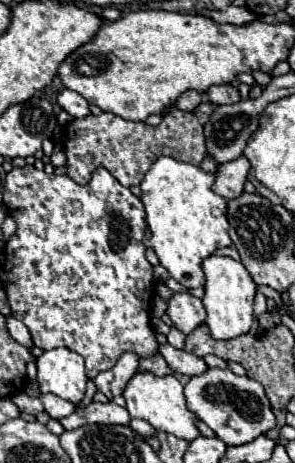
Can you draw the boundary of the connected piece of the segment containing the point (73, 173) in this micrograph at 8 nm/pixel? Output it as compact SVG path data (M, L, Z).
M168 107L160 125L150 127L148 123L132 123L114 113L88 115L82 119L72 119L66 127L66 173L78 185L86 185L94 169L108 169L124 187L140 185L142 177L150 169L150 165L162 157L174 157L182 163L200 165L206 157L204 133L194 113L184 113L174 107Z

